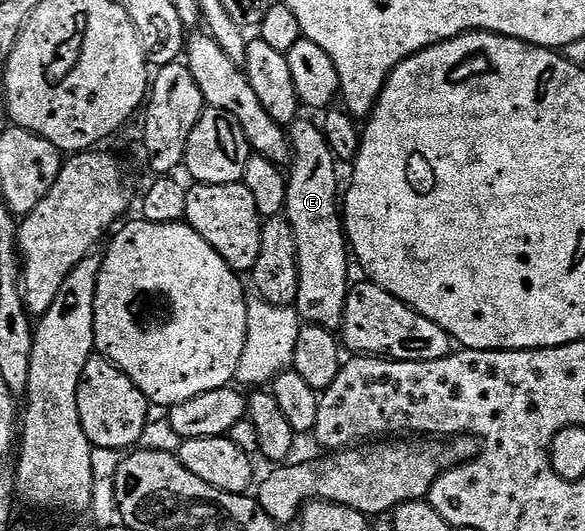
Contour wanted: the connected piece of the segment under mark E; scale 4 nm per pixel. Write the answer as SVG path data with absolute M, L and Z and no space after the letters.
M299 119L289 126L288 149L292 156L288 161L290 173L288 169L284 216L292 227L296 251L300 255L300 296L296 308L305 324L338 331L342 328L346 294L351 284L346 274L348 242L340 216L340 165L328 147L326 136L315 122L313 125L310 121Z

